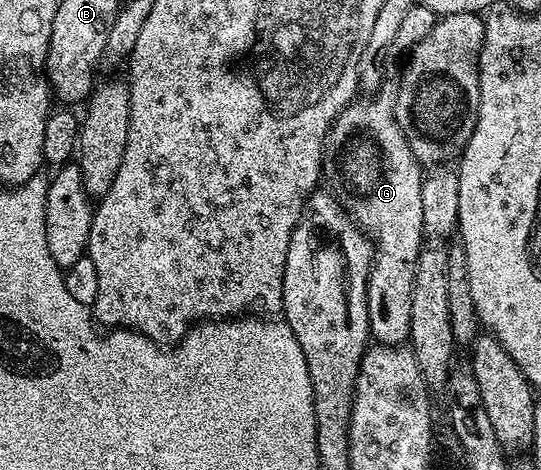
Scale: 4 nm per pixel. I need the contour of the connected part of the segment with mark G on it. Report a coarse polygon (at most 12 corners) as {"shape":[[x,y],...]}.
{"shape":[[381,96],[329,129],[323,178],[372,239],[374,343],[409,337],[423,167]]}

